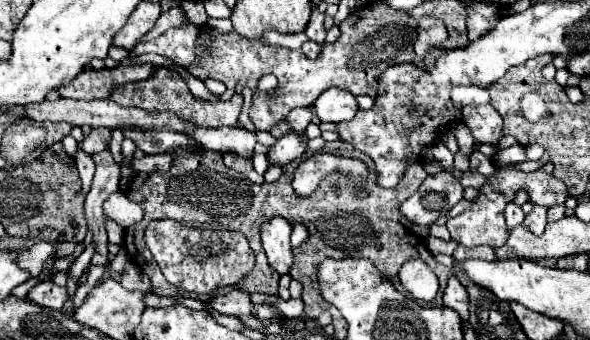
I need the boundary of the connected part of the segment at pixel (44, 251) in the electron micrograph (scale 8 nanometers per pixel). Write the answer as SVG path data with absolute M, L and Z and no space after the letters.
M35 242L33 246L27 246L21 250L17 264L25 272L29 272L29 278L35 278L41 272L41 268L49 256L55 256L53 244L51 242Z

